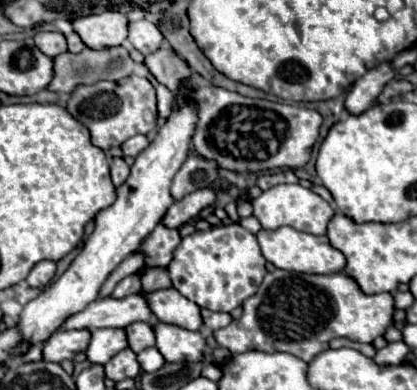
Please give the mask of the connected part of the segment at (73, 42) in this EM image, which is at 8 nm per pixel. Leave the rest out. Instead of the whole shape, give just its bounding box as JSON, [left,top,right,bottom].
[63,25,85,53]

